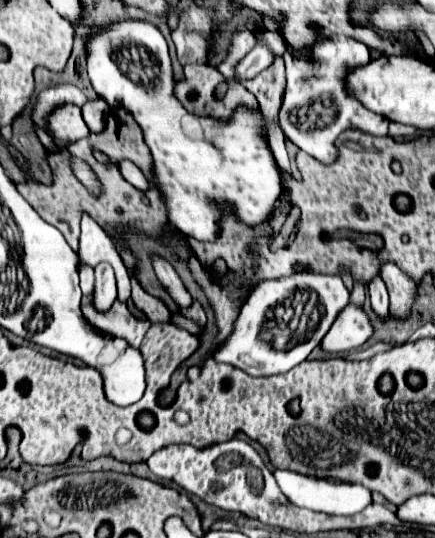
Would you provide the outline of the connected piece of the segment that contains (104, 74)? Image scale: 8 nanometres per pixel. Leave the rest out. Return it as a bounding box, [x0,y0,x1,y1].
[86,19,280,241]

